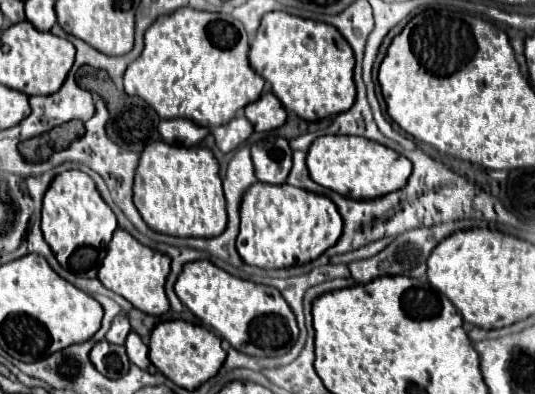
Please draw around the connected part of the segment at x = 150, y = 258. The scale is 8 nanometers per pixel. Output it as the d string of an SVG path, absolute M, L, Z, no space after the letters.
M118 228L110 240L108 254L102 262L98 278L108 290L124 296L134 308L138 308L146 314L152 314L152 316L160 316L160 314L168 312L168 308L170 308L166 292L164 292L164 282L166 282L168 274L170 274L170 258L166 254L140 244L126 230Z

